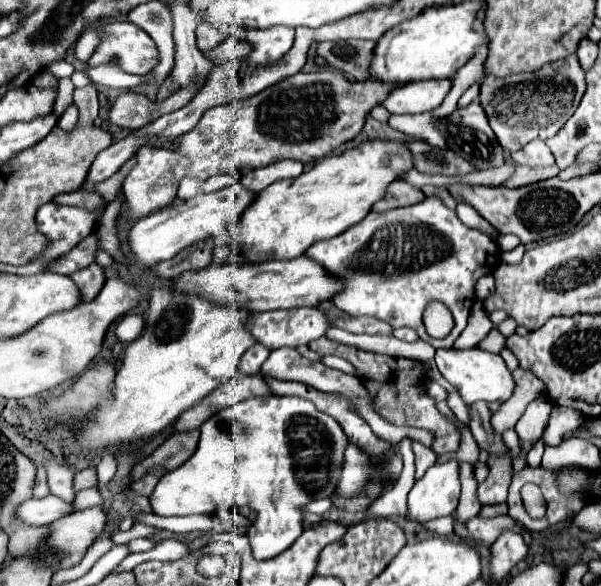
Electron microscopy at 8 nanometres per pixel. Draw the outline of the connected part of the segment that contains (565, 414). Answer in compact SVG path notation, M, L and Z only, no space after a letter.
M554 406L552 410L552 416L550 416L550 422L544 430L544 440L550 444L550 446L558 446L564 436L572 430L578 430L584 422L584 414L578 412L578 410L572 410L572 408L560 408L560 406Z

